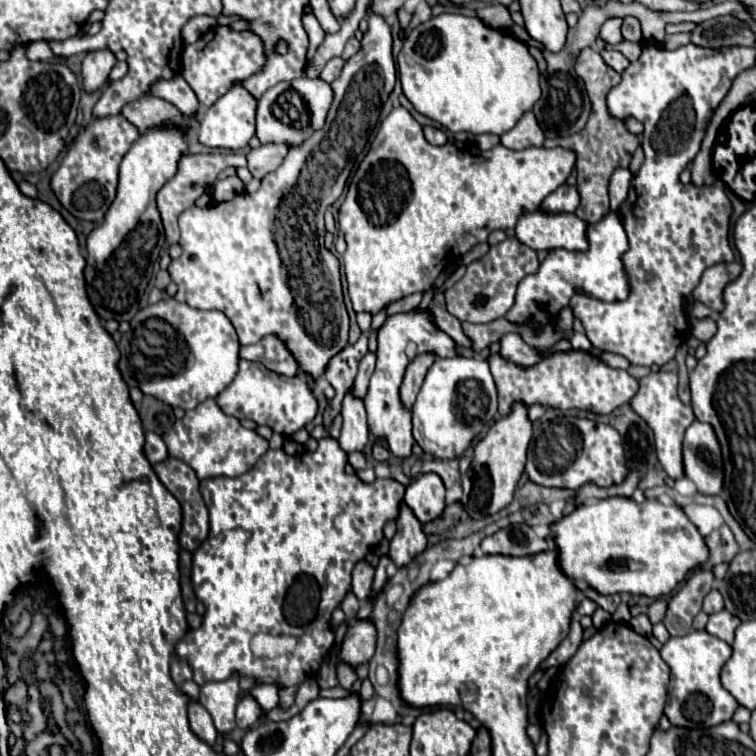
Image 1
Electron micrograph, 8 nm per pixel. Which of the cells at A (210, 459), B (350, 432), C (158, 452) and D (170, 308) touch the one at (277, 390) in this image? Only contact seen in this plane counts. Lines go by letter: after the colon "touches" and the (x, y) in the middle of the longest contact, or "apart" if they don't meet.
A: touches (223, 411)
B: apart
C: apart
D: touches (230, 381)

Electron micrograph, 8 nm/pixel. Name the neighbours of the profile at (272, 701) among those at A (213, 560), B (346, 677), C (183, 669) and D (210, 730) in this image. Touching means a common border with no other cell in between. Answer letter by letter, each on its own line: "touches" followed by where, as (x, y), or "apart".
A: touches (279, 690)
B: apart
C: apart
D: apart

